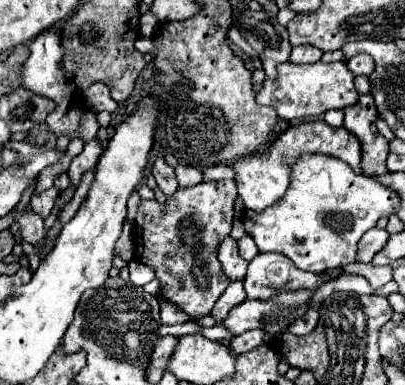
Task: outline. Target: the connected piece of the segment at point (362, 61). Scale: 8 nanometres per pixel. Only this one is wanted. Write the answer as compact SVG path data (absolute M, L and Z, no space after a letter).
M359 54L359 56L353 56L349 62L347 62L349 70L355 74L355 76L371 76L371 72L375 70L375 62L371 60L371 56L367 54Z

